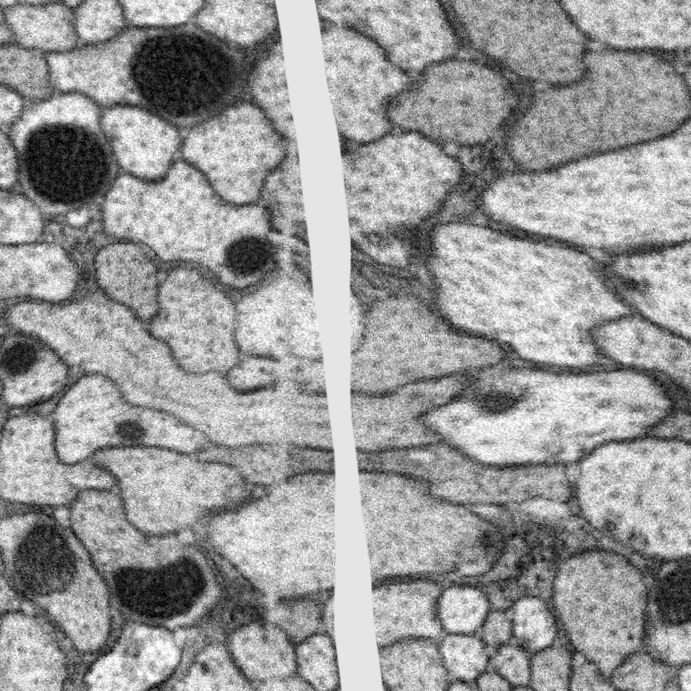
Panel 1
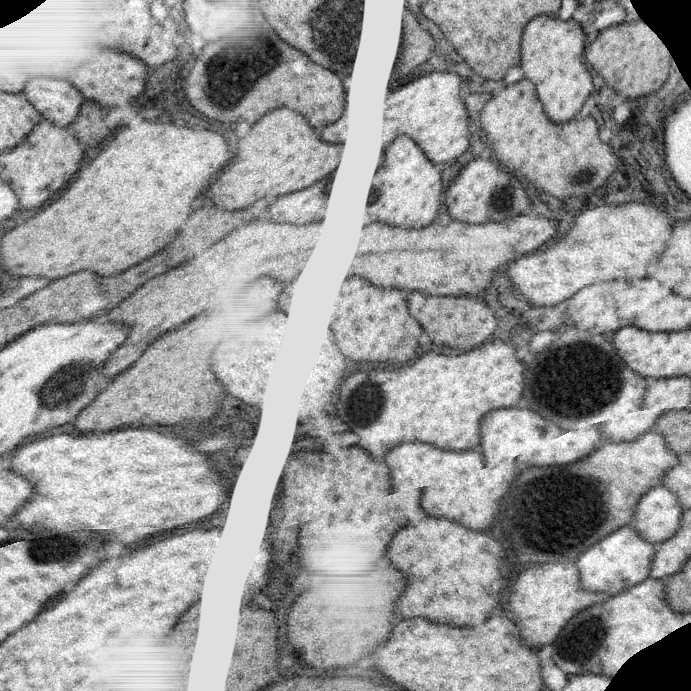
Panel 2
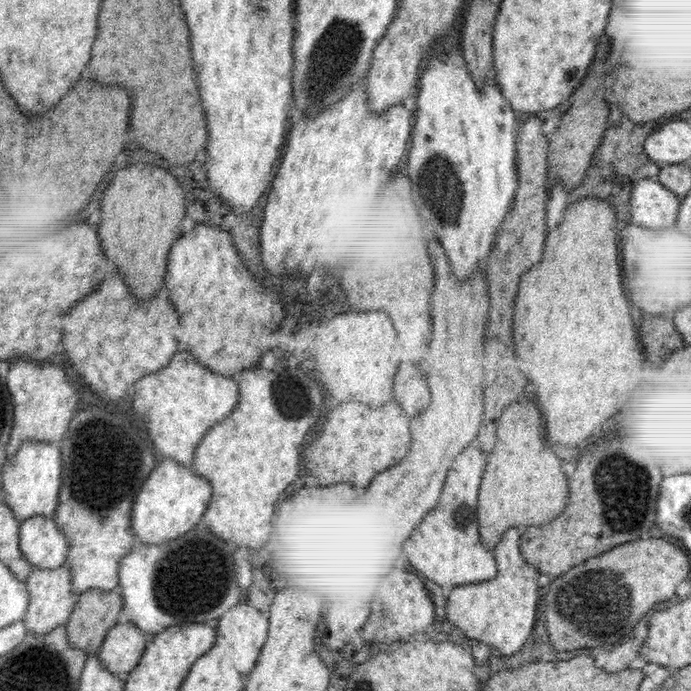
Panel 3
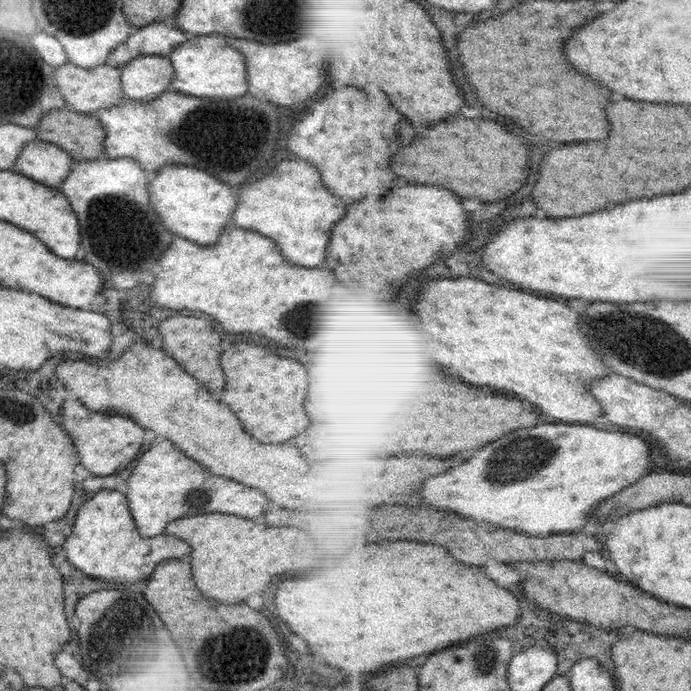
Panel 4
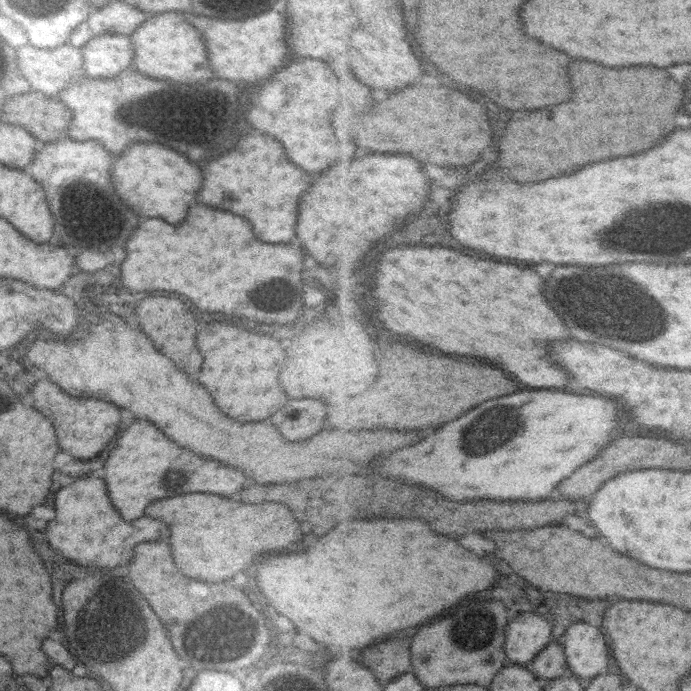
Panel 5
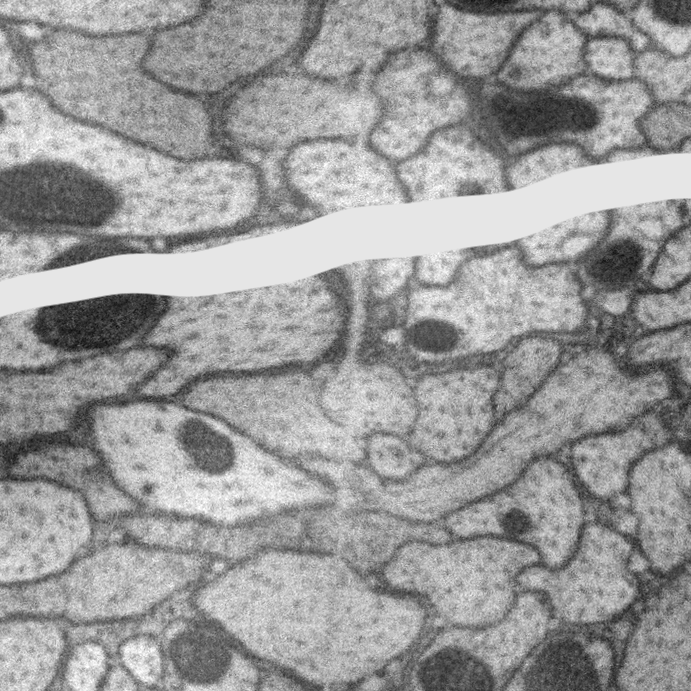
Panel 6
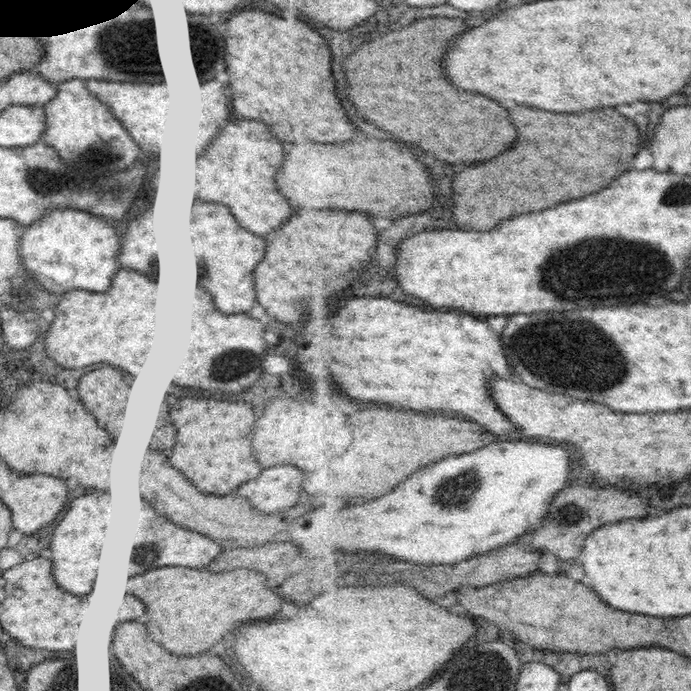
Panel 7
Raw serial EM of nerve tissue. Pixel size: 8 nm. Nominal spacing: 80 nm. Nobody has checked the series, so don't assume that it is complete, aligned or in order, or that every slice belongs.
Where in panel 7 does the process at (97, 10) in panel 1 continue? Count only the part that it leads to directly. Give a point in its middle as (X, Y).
(18, 125)

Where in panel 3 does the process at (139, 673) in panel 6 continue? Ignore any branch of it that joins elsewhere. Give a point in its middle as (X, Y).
(653, 204)

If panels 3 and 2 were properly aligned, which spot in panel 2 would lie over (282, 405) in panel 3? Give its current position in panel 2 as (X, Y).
(381, 401)

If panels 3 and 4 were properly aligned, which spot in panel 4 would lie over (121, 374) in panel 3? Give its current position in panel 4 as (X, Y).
(326, 149)

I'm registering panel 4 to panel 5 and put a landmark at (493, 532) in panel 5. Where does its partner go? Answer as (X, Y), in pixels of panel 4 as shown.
(508, 564)

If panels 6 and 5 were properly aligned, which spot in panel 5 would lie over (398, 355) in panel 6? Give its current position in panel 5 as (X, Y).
(299, 317)

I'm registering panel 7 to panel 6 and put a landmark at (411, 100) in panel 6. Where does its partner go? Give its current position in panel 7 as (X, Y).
(256, 174)

